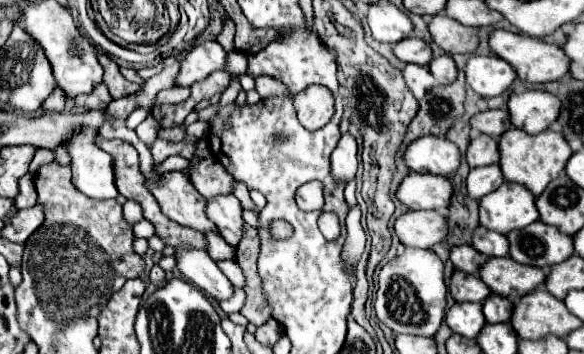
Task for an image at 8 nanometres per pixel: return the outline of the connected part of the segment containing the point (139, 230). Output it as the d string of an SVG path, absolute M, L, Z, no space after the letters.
M142 218L136 226L134 226L134 236L136 238L152 238L154 236L154 228L152 228L152 224L150 222L146 222L146 218Z

